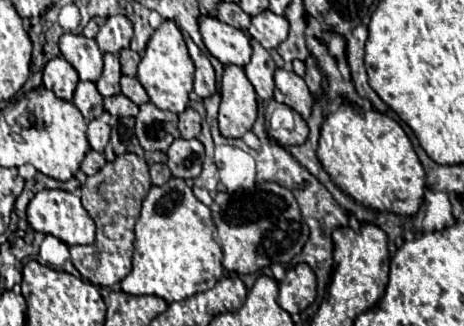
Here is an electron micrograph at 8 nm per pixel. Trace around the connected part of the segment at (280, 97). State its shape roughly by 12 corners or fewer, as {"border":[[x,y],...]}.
{"border":[[275,71],[275,101],[309,119],[313,97],[305,81]]}

